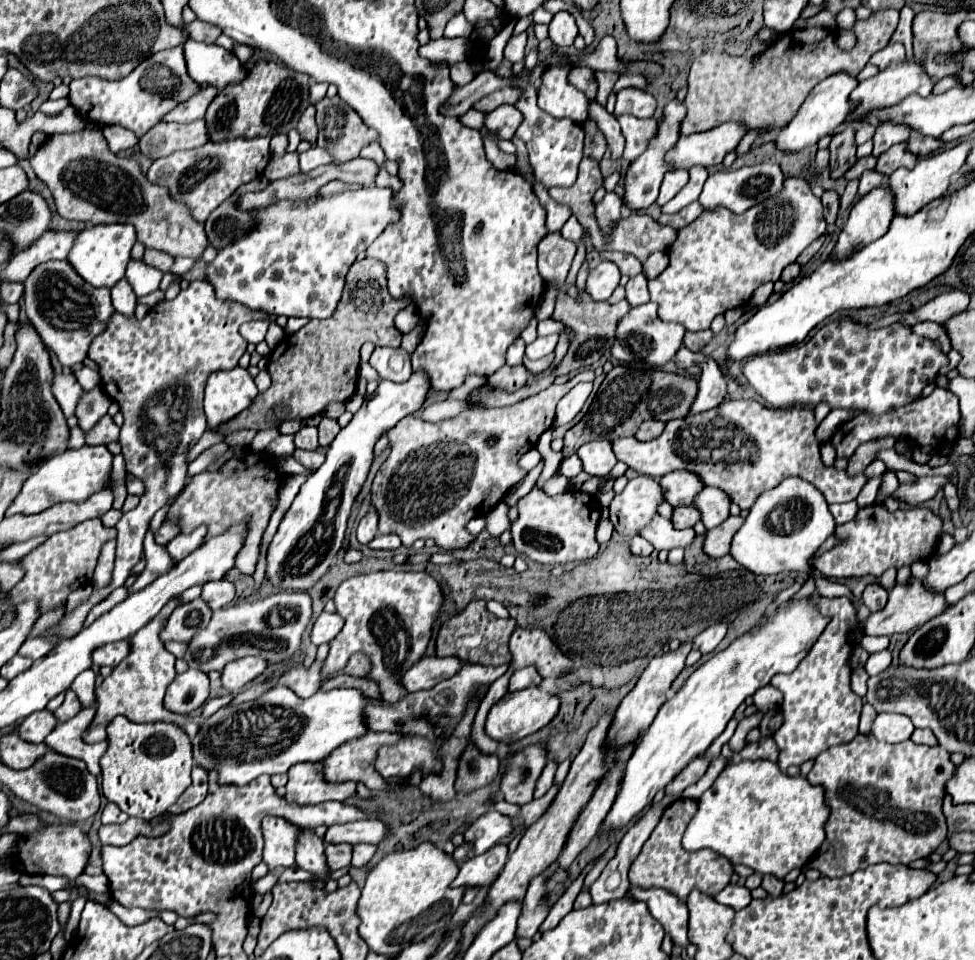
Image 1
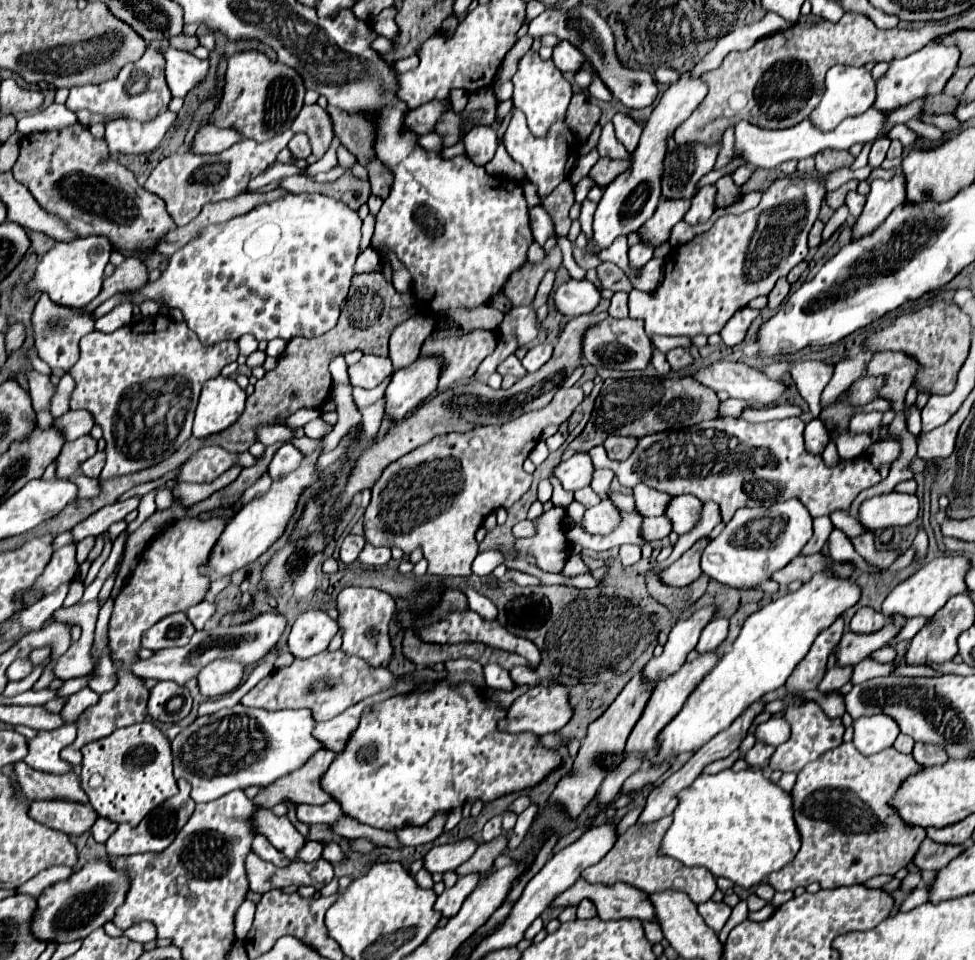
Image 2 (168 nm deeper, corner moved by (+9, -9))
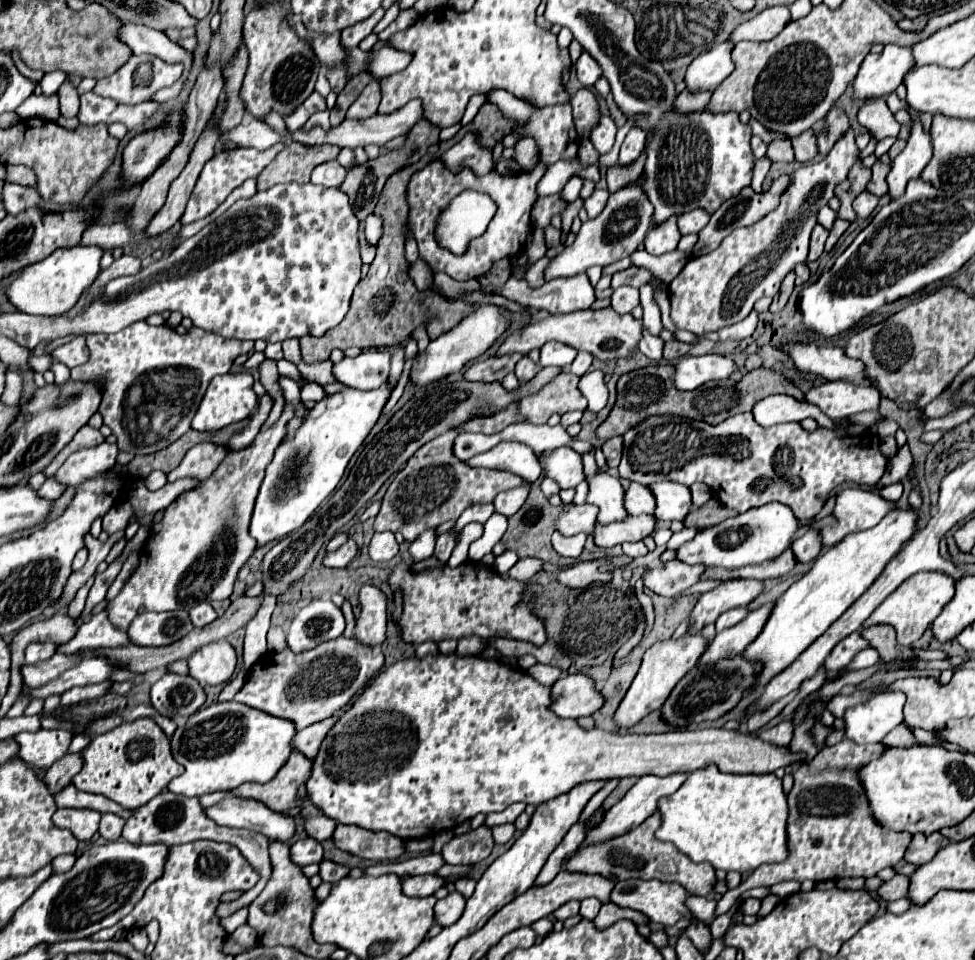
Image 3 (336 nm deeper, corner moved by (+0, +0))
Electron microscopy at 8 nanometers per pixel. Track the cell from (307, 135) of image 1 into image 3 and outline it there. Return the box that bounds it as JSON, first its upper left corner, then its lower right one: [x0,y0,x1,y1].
[257,144,339,190]

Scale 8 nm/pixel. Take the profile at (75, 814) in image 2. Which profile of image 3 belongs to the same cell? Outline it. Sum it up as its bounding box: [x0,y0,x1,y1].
[53,808,99,840]

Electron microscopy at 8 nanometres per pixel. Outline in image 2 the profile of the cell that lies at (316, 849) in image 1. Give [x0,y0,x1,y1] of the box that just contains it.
[252,809,306,861]

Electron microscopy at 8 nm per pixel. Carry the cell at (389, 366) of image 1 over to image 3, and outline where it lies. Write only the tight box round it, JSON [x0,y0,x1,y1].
[333,348,391,390]

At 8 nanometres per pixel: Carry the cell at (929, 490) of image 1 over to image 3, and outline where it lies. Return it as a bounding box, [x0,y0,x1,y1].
[821,488,895,550]

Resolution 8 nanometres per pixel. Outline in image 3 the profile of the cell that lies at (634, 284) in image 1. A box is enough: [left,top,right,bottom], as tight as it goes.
[611,286,639,314]

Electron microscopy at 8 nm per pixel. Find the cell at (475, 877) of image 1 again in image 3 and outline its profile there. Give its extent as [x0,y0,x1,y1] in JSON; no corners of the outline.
[435,890,467,926]

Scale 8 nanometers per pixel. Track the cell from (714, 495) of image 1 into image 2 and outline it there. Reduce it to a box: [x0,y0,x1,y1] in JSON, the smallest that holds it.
[664,495,702,535]

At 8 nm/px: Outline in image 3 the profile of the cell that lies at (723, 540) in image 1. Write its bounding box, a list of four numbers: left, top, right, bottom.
[645,560,705,596]

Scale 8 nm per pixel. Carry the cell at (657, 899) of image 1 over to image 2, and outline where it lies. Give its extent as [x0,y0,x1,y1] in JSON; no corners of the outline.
[550,879,652,921]

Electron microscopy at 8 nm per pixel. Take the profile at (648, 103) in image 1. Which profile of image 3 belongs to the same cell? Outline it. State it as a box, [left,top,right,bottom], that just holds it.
[617,126,647,166]

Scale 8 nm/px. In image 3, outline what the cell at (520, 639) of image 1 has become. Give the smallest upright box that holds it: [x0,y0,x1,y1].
[389,562,545,646]

